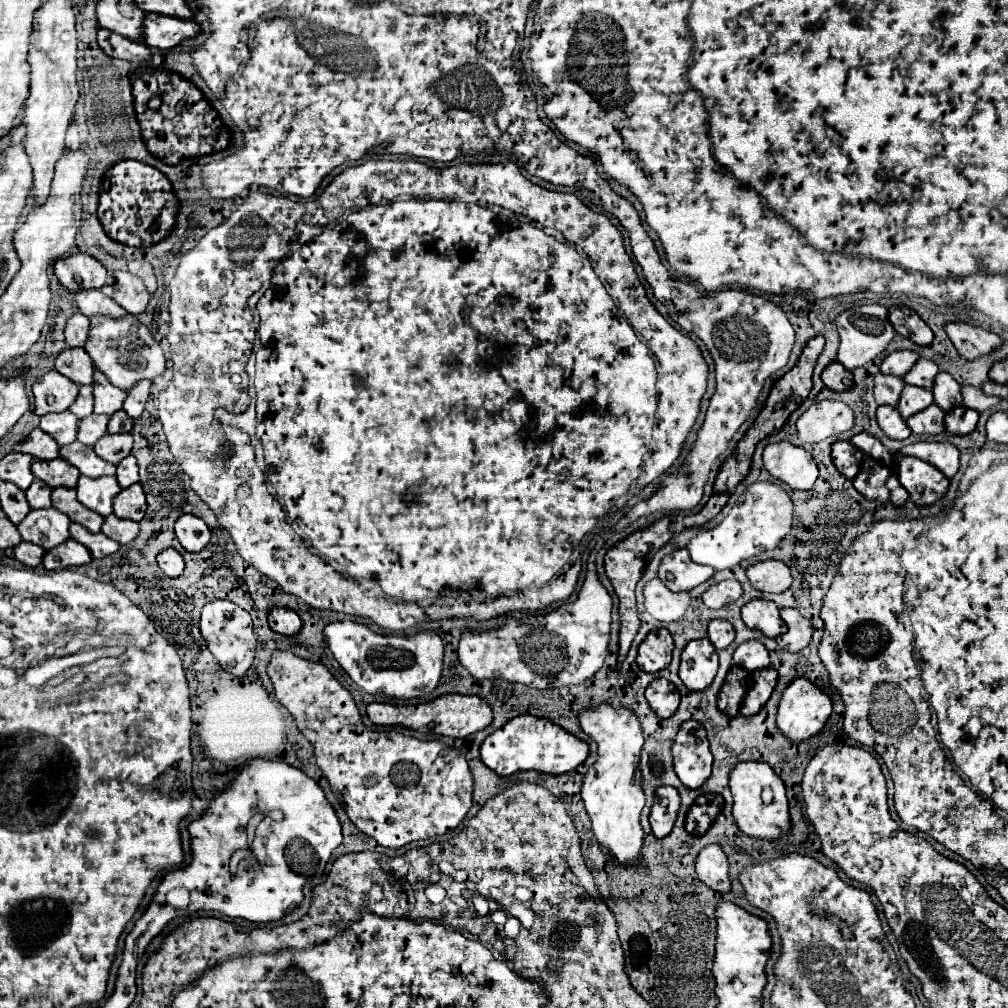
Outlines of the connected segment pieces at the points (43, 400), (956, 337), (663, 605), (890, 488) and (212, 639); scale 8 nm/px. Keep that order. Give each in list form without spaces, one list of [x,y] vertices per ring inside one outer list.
[[[50,371],[32,385],[32,393],[34,393],[34,413],[42,417],[52,411],[54,413],[66,411],[78,395],[78,385],[68,381],[64,375]]]
[[[956,321],[956,323],[948,323],[944,329],[946,329],[950,341],[954,343],[954,347],[958,349],[958,353],[970,361],[978,359],[980,355],[986,355],[992,349],[998,349],[1002,345],[1002,339],[996,333],[970,325],[970,323]]]
[[[658,577],[646,583],[644,599],[646,611],[664,623],[680,621],[690,605],[690,593],[672,593]]]
[[[864,457],[860,473],[852,483],[866,499],[890,501],[894,505],[904,505],[908,499],[908,491],[904,491],[904,487],[896,479],[896,469],[878,463],[878,459],[872,457]]]
[[[222,599],[204,605],[200,631],[202,631],[202,637],[206,639],[210,653],[214,655],[214,659],[224,671],[236,677],[242,677],[250,669],[252,659],[254,659],[254,649],[256,649],[256,637],[252,631],[252,619],[242,607],[234,605],[232,601],[222,601]]]

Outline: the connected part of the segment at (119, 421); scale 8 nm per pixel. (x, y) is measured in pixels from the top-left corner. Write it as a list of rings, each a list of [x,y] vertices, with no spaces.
[[[116,411],[108,421],[108,433],[128,433],[132,429],[132,419],[126,411]]]

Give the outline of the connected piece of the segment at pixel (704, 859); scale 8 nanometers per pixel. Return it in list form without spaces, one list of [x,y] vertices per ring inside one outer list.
[[[720,845],[704,847],[696,857],[696,875],[698,879],[718,893],[730,891],[728,879],[728,859]]]

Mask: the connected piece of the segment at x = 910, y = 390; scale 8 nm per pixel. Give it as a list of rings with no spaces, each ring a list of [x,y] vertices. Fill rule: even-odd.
[[[906,385],[902,395],[900,395],[900,403],[898,403],[898,411],[904,419],[908,419],[910,415],[922,411],[924,407],[932,405],[934,403],[934,397],[932,397],[932,391],[924,391],[924,387],[912,387],[912,385]]]

